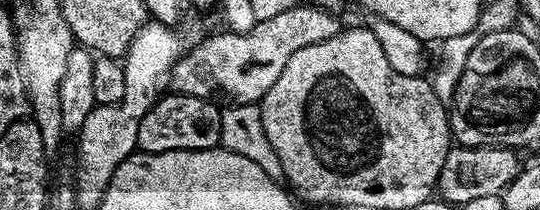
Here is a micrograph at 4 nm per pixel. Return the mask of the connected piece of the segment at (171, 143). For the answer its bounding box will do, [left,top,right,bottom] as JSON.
[137,94,222,155]

